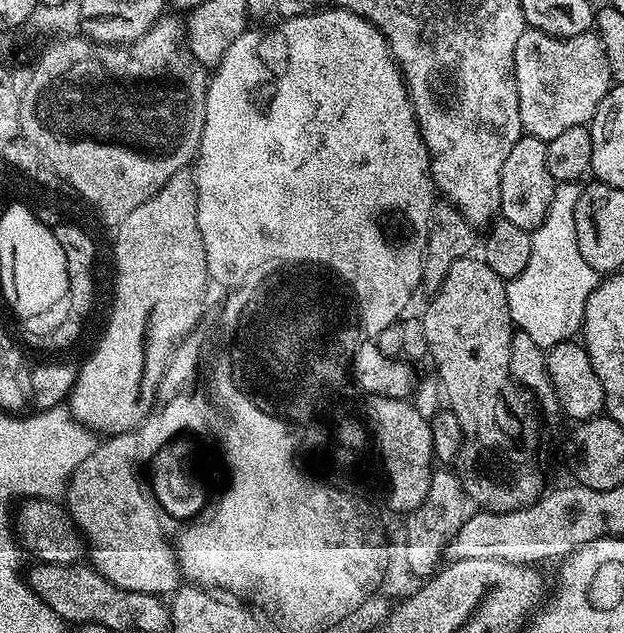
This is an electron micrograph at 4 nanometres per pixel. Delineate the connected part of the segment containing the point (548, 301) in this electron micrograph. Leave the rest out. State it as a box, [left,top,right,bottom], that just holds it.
[506,181,600,348]

